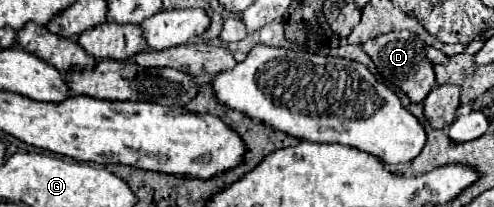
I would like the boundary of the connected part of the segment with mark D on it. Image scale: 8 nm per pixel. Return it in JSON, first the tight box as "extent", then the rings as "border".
{"extent":[362,31,436,103],"border":[[[408,31],[388,33],[384,37],[376,37],[372,41],[366,41],[362,45],[362,49],[364,49],[364,53],[370,55],[370,59],[376,65],[378,73],[388,83],[392,83],[394,87],[398,87],[400,91],[404,91],[412,103],[422,103],[424,97],[430,93],[430,89],[436,83],[436,79],[434,79],[434,67],[426,59],[424,41],[420,41],[418,37],[412,37],[412,33],[408,33]]]}

